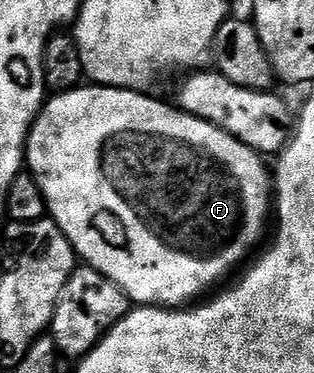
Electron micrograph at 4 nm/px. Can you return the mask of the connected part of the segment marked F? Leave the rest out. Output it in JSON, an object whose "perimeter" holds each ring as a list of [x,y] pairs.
{"perimeter":[[[77,86],[74,88],[69,88],[67,92],[58,92],[55,93],[45,103],[44,107],[41,108],[40,113],[36,116],[36,120],[32,123],[32,129],[28,131],[28,147],[26,149],[26,168],[33,178],[36,179],[36,184],[42,190],[44,195],[44,206],[47,212],[47,215],[54,221],[56,225],[62,230],[62,234],[66,234],[66,238],[72,244],[72,249],[75,250],[77,257],[87,267],[98,270],[102,274],[106,274],[106,278],[110,278],[118,286],[122,286],[122,290],[129,296],[133,302],[133,305],[136,306],[163,306],[173,310],[183,309],[185,306],[191,305],[193,302],[199,301],[200,295],[203,292],[211,293],[219,280],[227,281],[229,277],[233,275],[232,271],[235,270],[236,264],[243,265],[245,261],[249,259],[248,251],[259,242],[260,239],[265,236],[270,228],[270,213],[274,208],[274,180],[270,175],[270,168],[266,165],[265,157],[261,156],[259,152],[255,152],[250,146],[246,146],[242,142],[238,142],[238,138],[234,138],[230,134],[226,134],[226,130],[222,130],[218,126],[214,126],[210,122],[206,122],[202,118],[197,116],[191,116],[188,112],[182,112],[179,108],[173,106],[171,103],[163,104],[160,100],[155,100],[154,97],[148,96],[152,94],[145,94],[140,90],[133,90],[131,88],[106,88],[103,86]]]}

